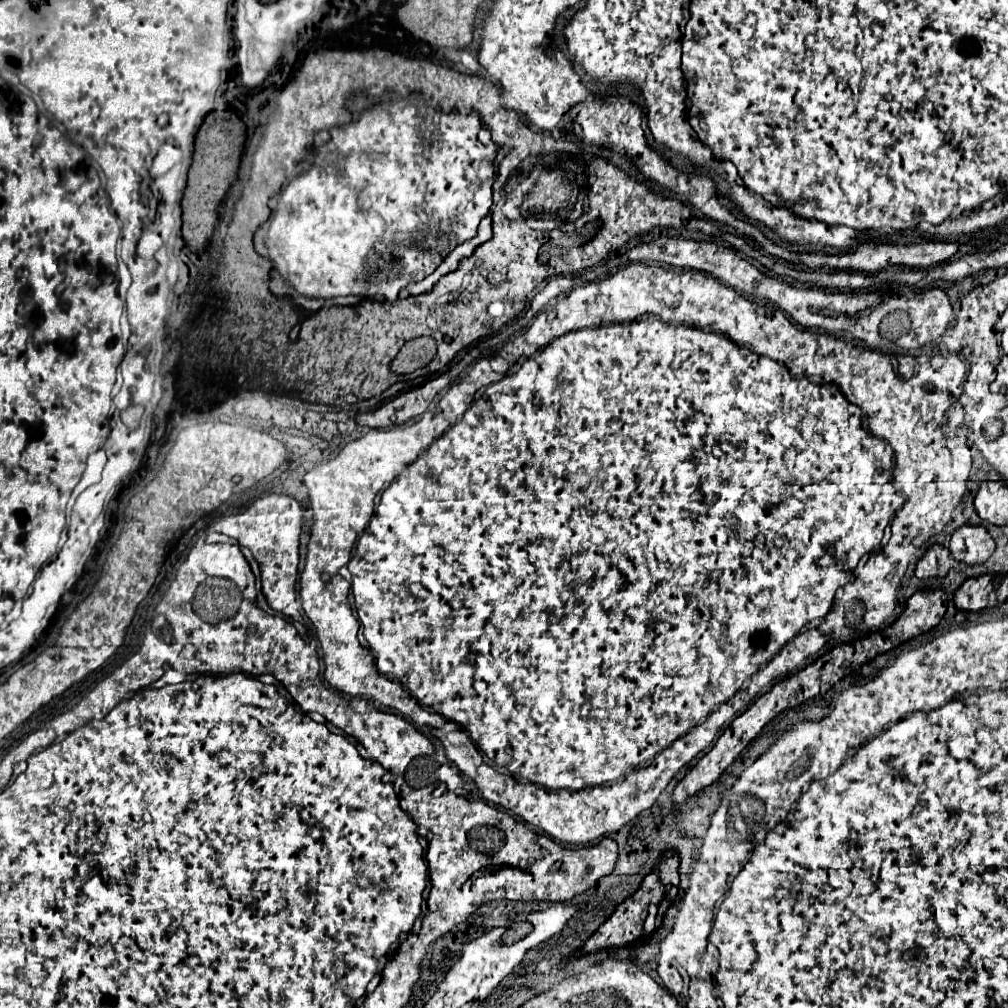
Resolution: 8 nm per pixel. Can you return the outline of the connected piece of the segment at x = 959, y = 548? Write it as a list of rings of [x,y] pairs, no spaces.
[[[964,525],[954,531],[950,539],[952,557],[966,565],[982,565],[994,553],[996,543],[984,527]]]

